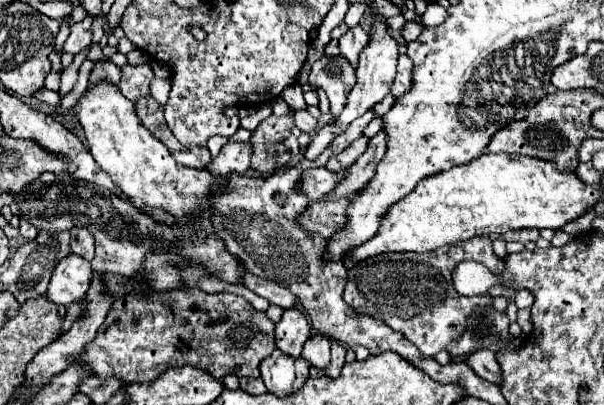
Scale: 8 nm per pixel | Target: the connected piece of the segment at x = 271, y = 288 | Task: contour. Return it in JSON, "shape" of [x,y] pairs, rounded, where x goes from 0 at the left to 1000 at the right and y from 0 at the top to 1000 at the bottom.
{"shape":[[[414,669],[404,674],[404,704],[421,719],[424,728],[444,738],[447,748],[454,753],[464,753],[470,763],[480,763],[480,758],[493,758],[493,733],[487,733],[487,723],[480,723],[480,714],[454,699],[454,694],[440,694],[434,684],[424,684],[417,679]]]}

